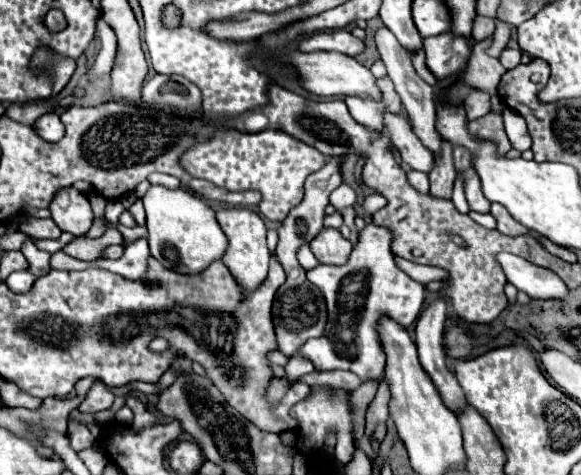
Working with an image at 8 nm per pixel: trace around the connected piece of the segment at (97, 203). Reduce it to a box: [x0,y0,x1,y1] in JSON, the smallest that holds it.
[88,192,108,223]

